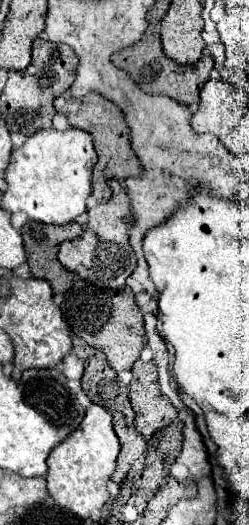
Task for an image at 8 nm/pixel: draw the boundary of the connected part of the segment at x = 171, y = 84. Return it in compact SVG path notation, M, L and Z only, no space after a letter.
M157 32L145 34L133 46L115 52L111 56L111 62L117 68L123 68L139 84L139 88L143 92L147 92L147 94L163 94L163 96L169 96L175 102L183 102L187 106L199 102L199 92L201 92L203 84L209 80L209 72L213 68L213 58L209 54L205 54L197 64L191 64L191 66L175 64L171 58L167 58L163 54L163 50L161 50L161 36Z

